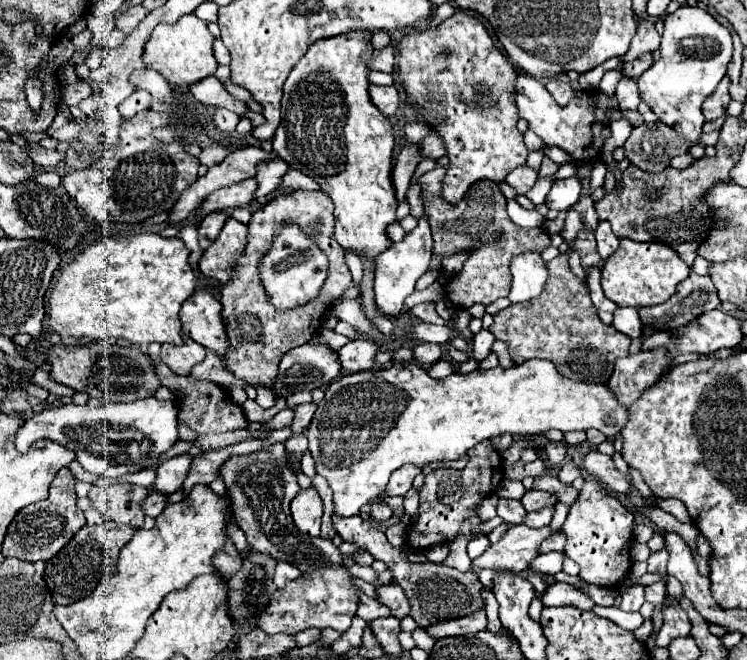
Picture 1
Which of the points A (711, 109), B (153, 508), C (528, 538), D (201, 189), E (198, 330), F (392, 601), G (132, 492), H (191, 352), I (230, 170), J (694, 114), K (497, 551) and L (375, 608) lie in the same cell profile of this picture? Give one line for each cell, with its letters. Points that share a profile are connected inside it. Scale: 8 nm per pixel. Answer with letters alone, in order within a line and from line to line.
A
B
C K
D I
E
F
G
H
J
L

